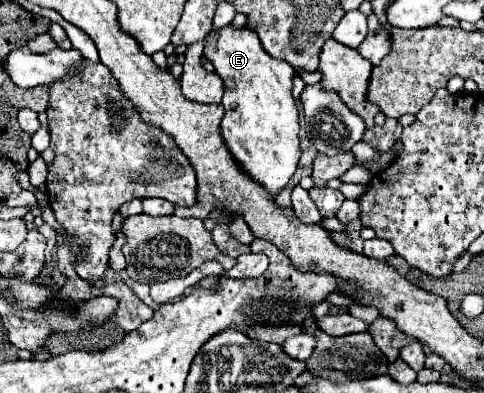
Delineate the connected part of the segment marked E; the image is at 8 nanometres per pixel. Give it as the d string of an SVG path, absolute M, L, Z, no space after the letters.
M227 24L219 30L211 30L203 42L205 42L203 56L215 66L215 72L221 76L221 80L225 84L225 94L223 94L223 102L221 102L225 108L225 116L221 120L221 130L223 130L223 138L229 146L229 152L235 154L235 160L247 170L247 174L253 176L253 180L265 184L269 194L275 196L295 174L297 164L299 164L299 154L301 154L299 152L297 108L295 108L293 96L291 96L295 70L285 60L265 54L265 48L261 46L257 34L253 34L253 30L247 26L237 28L233 24Z

